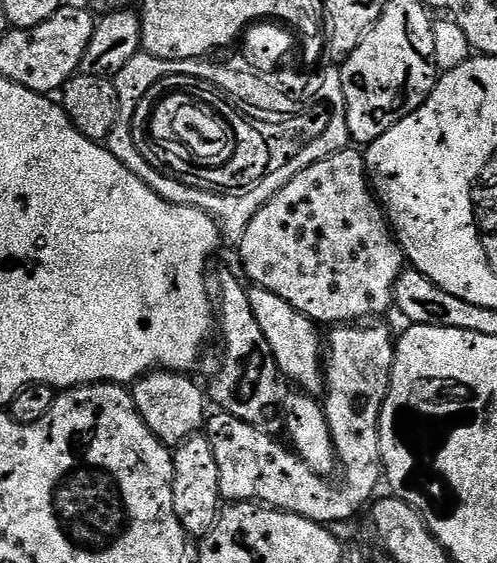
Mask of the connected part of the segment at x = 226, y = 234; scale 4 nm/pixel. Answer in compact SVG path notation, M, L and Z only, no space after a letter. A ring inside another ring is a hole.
M140 50L138 55L132 57L125 64L125 69L121 69L121 73L117 73L114 77L113 82L119 98L119 116L113 125L111 136L105 141L105 146L113 153L113 157L117 157L117 161L121 161L121 165L125 165L133 173L137 173L137 177L141 177L141 181L145 181L145 185L152 187L165 201L169 201L173 205L196 207L212 215L219 225L222 238L226 242L228 239L231 245L238 245L245 237L245 229L249 229L249 221L253 221L253 217L257 217L257 209L270 201L286 183L293 181L293 177L297 177L297 173L301 173L301 169L309 169L309 165L313 165L348 146L351 134L347 124L343 77L338 70L327 69L327 80L319 87L319 92L314 97L308 98L306 100L308 103L302 103L299 100L302 98L273 89L264 79L250 70L231 72L227 67L218 67L215 63L207 62L211 61L162 59L153 57L148 51ZM170 75L197 77L200 81L210 81L211 87L213 87L213 105L203 105L195 115L195 117L199 117L197 147L201 153L195 153L191 157L191 164L193 165L193 179L197 179L197 189L193 189L193 185L185 185L173 177L165 177L165 173L153 169L153 165L149 165L149 161L145 161L145 157L137 149L131 136L133 117L141 97L145 97L145 93L149 93L149 89L153 89L153 85L157 85L157 81Z

